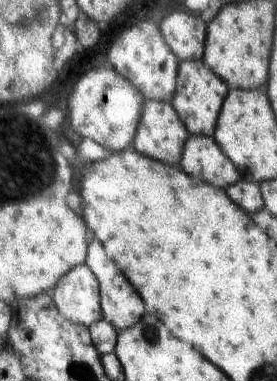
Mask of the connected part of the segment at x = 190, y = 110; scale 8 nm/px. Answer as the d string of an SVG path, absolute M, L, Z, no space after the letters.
M180 60L171 104L189 135L213 137L222 103L229 87L202 60Z

